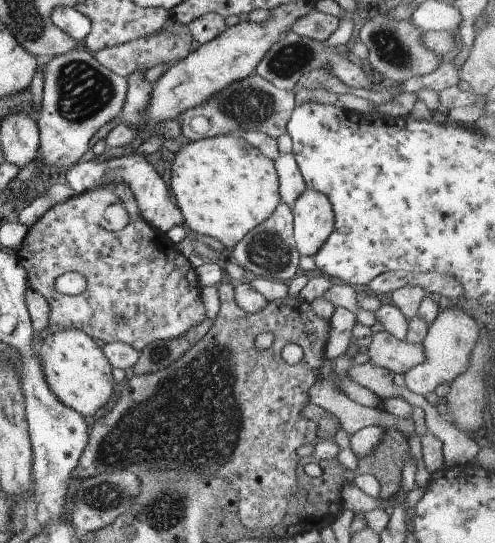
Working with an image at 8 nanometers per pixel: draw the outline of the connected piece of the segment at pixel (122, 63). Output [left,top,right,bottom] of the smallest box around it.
[93,21,191,77]

